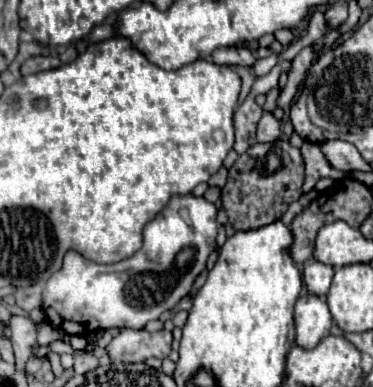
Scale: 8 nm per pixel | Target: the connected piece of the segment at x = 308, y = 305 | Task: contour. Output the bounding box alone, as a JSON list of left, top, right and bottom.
[294,294,332,350]

